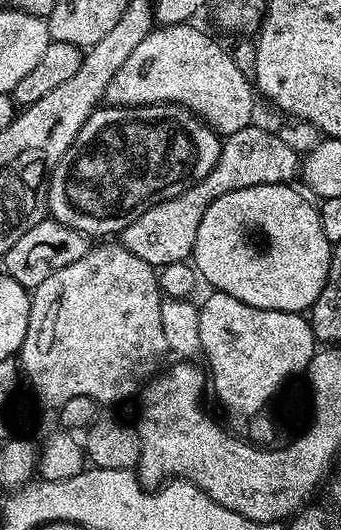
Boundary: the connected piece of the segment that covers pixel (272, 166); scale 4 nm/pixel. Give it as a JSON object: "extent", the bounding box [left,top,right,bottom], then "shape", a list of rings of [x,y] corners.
{"extent":[121,123,301,267],"shape":[[[252,123],[236,133],[226,134],[223,141],[223,150],[209,175],[205,179],[196,181],[185,191],[177,195],[167,197],[163,201],[158,201],[149,211],[137,215],[129,227],[125,227],[121,234],[121,244],[129,251],[133,251],[139,259],[145,259],[145,263],[156,267],[164,267],[175,264],[178,261],[186,262],[194,254],[195,244],[197,243],[197,227],[201,227],[201,219],[205,211],[221,195],[229,191],[237,191],[245,187],[254,185],[286,185],[294,182],[294,177],[298,178],[301,173],[301,157],[295,154],[295,149],[287,141],[282,141],[275,133],[270,133],[267,129],[262,129],[258,123]]]}

